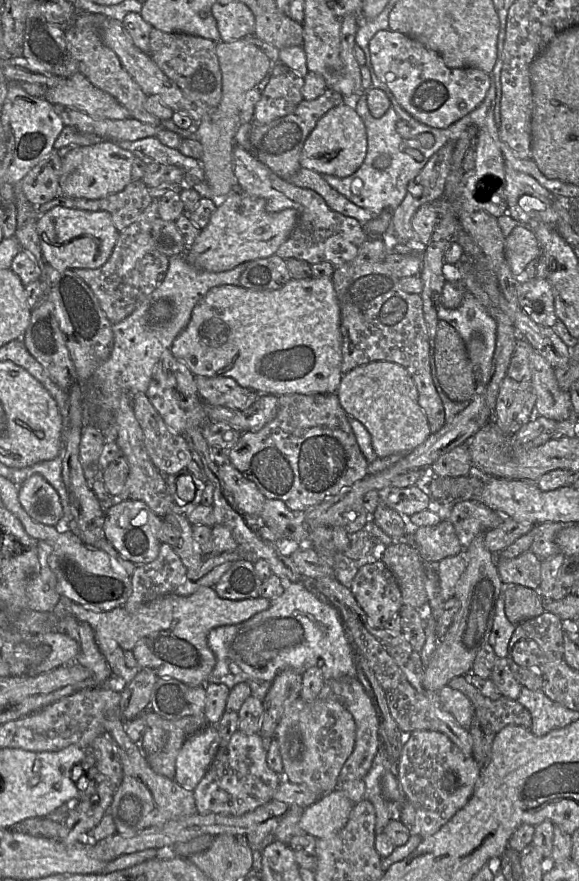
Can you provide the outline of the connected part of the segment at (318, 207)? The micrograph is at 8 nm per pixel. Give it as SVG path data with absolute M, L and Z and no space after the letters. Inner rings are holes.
M235 145L233 149L233 165L243 192L264 199L268 212L274 213L291 208L298 213L296 226L278 248L276 256L286 260L290 258L304 260L311 265L330 262L336 268L354 259L361 244L368 239L357 219L332 210L317 192L295 186L280 178L239 145Z

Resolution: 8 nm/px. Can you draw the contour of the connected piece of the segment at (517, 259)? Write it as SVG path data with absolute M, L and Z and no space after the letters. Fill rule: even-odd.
M518 224L505 239L505 257L514 276L523 277L528 263L541 255L534 230Z

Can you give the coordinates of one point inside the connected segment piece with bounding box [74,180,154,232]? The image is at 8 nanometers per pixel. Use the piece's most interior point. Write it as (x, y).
(125, 207)

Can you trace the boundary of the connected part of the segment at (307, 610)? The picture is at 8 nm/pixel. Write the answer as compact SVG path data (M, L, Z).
M286 577L280 578L283 593L270 599L268 609L239 624L218 626L209 632L207 641L215 655L216 664L205 684L225 684L232 689L239 683L247 683L251 688L251 696L263 701L276 675L285 669L303 675L309 668L318 665L326 682L356 677L354 650L346 637L339 611L328 601L320 600L304 585Z

